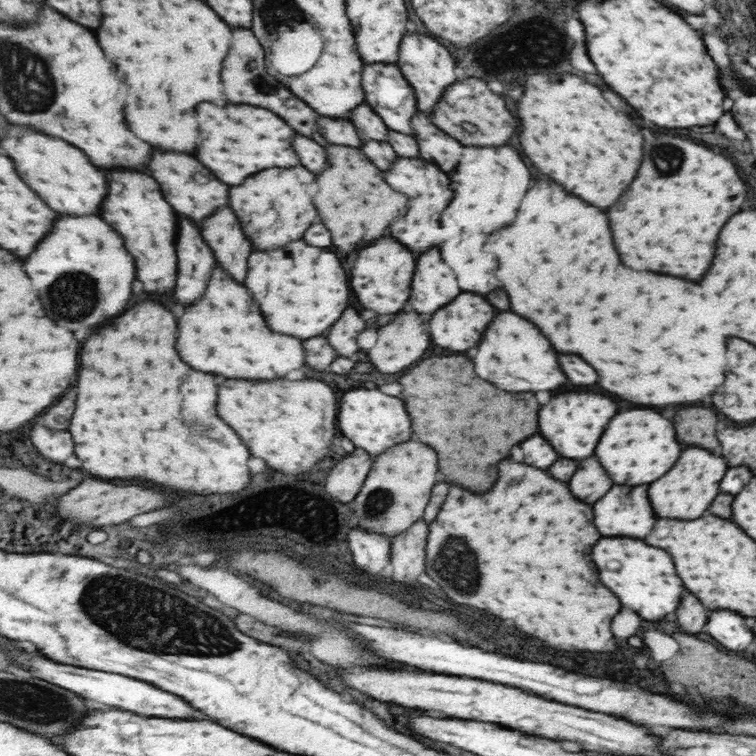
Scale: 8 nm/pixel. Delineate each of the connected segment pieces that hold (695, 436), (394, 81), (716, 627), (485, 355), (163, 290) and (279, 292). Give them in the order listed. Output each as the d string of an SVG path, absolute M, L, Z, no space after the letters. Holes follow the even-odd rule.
M679 408L679 410L675 412L675 416L673 416L673 424L677 424L677 436L681 436L681 442L685 442L685 444L695 444L695 446L699 446L699 448L709 448L711 452L719 452L719 442L715 440L715 424L717 424L717 418L715 418L715 414L713 414L711 410L707 410L707 408ZM711 424L713 424L713 434L703 434L703 432L709 432Z
M365 64L365 102L389 130L413 134L409 120L415 114L415 96L395 66Z
M713 610L705 624L705 632L725 648L735 652L747 650L747 646L753 642L753 634L747 628L745 618L727 610Z
M499 312L497 320L489 324L489 332L485 332L485 340L481 340L481 344L477 346L473 364L477 364L477 376L481 376L481 380L489 380L505 392L553 392L563 388L567 384L567 378L577 386L595 384L597 378L595 370L579 356L559 356L557 364L557 356L547 338L533 324L515 316L513 312Z
M107 170L107 176L109 176L109 196L105 200L101 216L105 216L105 220L109 220L113 228L121 232L121 236L125 236L129 252L137 256L139 280L145 282L145 290L157 294L169 294L177 286L177 298L181 304L191 306L197 300L201 300L211 280L211 274L217 266L217 260L209 244L203 240L199 226L195 226L191 220L181 220L179 230L177 212L163 198L161 186L157 184L155 178L141 172L117 172L117 170ZM177 232L179 232L179 258L177 258ZM179 260L181 260L181 276L177 282Z
M303 240L271 252L253 252L249 258L247 288L265 308L265 320L275 332L301 340L323 334L345 310L349 288L347 278L331 252L305 246Z

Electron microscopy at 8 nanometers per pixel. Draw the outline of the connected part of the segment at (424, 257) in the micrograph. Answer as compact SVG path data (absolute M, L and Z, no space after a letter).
M435 248L423 252L417 260L417 276L413 276L413 296L409 296L409 306L421 314L433 314L459 292L455 276L449 266L441 262L439 252Z

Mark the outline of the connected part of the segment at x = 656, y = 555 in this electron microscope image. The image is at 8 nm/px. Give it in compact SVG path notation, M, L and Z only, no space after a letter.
M601 538L601 544L593 548L593 562L597 564L597 572L601 572L601 580L617 592L621 604L637 612L643 620L661 620L677 608L683 584L667 552L633 538Z

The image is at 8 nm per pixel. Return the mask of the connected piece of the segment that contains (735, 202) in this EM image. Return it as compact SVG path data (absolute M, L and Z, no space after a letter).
M655 136L645 140L645 160L641 162L637 180L629 184L625 196L621 196L621 202L607 208L609 220L613 220L613 240L617 240L621 262L633 270L651 270L685 280L699 280L711 264L719 230L727 218L741 210L743 200L745 186L727 158L681 138Z

